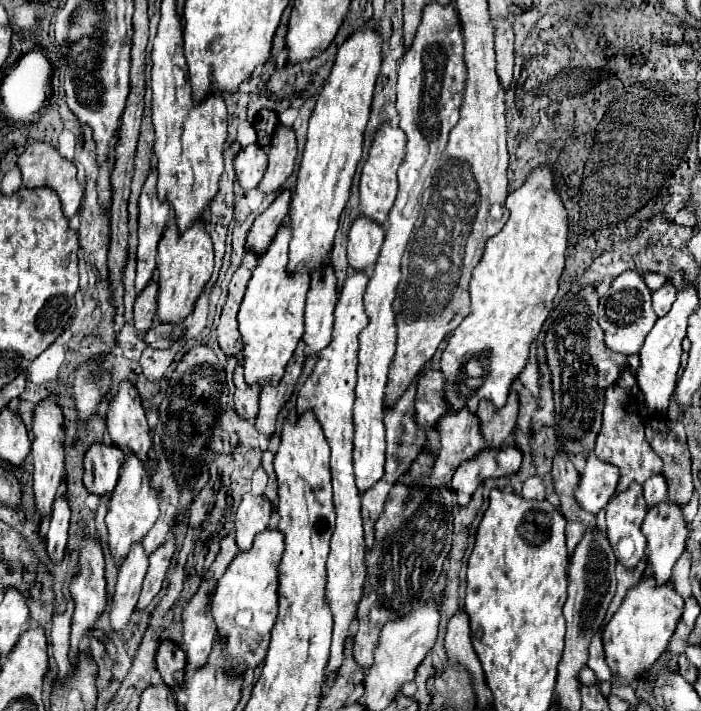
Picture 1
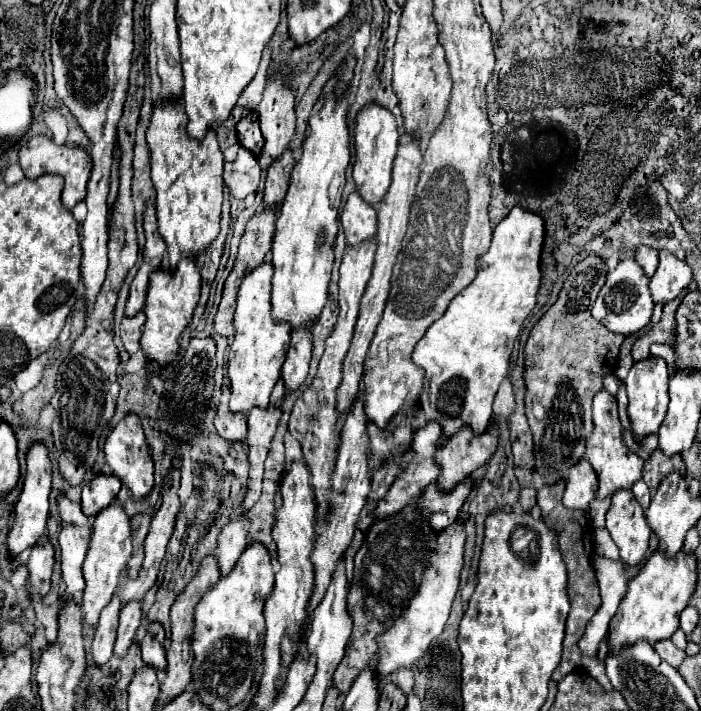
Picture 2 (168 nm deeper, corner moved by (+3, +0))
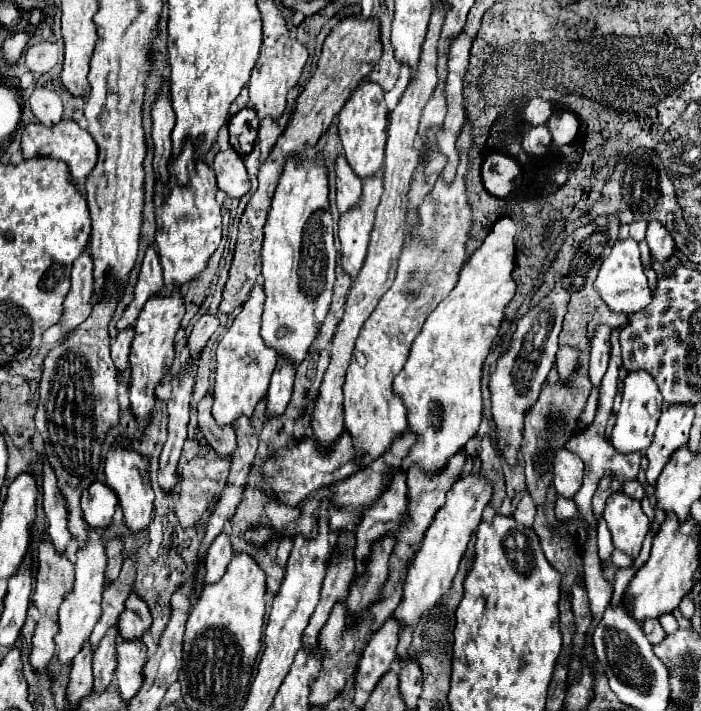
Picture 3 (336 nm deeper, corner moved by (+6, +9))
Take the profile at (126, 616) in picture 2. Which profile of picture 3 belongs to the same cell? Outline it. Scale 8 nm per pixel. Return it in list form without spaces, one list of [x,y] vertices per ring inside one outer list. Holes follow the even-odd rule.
[[[113,625],[105,633],[105,637],[101,639],[101,643],[99,643],[97,651],[95,651],[95,657],[93,657],[93,665],[95,665],[93,667],[95,687],[93,689],[97,693],[103,691],[113,679],[113,673],[115,673],[115,667],[117,667],[117,663],[115,663],[115,645],[117,643],[119,643],[119,627]]]

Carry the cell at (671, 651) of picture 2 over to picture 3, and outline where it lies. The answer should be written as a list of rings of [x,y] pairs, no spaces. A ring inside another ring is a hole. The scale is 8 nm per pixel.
[[[657,619],[643,621],[643,631],[645,631],[647,639],[649,639],[653,645],[665,641],[665,631],[663,631],[663,627],[661,627],[661,623],[659,623]]]

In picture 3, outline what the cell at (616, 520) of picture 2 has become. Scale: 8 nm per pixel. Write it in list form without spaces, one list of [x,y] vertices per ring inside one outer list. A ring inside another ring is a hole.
[[[617,491],[607,499],[603,519],[613,535],[613,547],[635,559],[649,533],[649,519],[643,513],[641,503],[623,491]]]

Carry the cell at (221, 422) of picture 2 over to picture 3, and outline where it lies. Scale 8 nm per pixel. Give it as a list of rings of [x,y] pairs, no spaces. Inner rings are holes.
[[[205,395],[199,405],[197,405],[197,411],[199,411],[199,427],[207,439],[207,443],[221,455],[221,457],[229,457],[235,447],[237,447],[237,435],[235,435],[235,427],[233,425],[225,425],[225,427],[219,427],[213,419],[213,413],[211,413],[211,407],[213,407],[213,395]]]

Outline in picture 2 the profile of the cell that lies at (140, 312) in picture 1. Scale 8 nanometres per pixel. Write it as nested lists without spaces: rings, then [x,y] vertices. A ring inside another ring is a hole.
[[[136,314],[136,318],[124,318],[120,324],[120,338],[128,354],[138,352],[140,348],[140,336],[142,336],[142,326],[144,326],[144,314]]]

